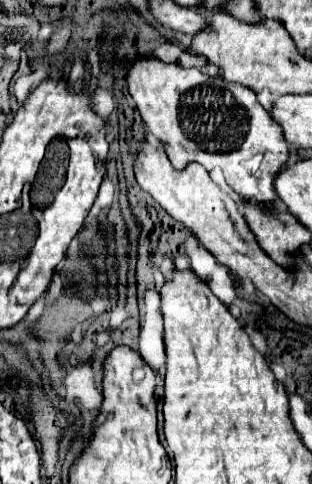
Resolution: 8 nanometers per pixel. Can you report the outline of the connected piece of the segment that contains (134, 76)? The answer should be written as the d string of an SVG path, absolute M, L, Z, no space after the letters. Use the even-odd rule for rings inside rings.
M138 56L128 68L126 82L142 120L146 122L148 130L160 142L164 142L164 148L168 150L168 156L176 168L184 168L188 162L198 162L206 170L220 168L224 180L240 198L274 206L278 198L274 192L274 176L282 166L288 164L288 144L282 136L282 128L270 120L270 114L258 104L256 94L250 88L224 84L220 78L216 86L214 76L202 74L196 68L166 64L154 56Z

